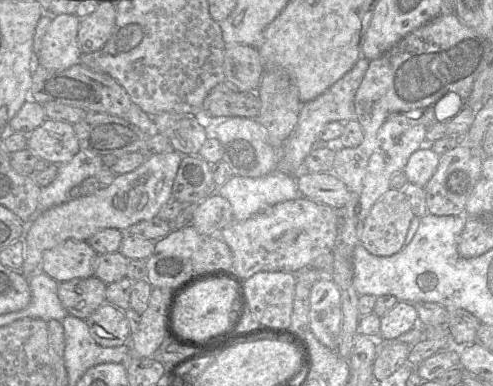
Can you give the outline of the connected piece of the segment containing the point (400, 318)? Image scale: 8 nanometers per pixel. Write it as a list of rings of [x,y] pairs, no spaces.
[[[398,302],[380,318],[380,339],[389,342],[410,331],[419,323],[414,305],[410,302]]]

